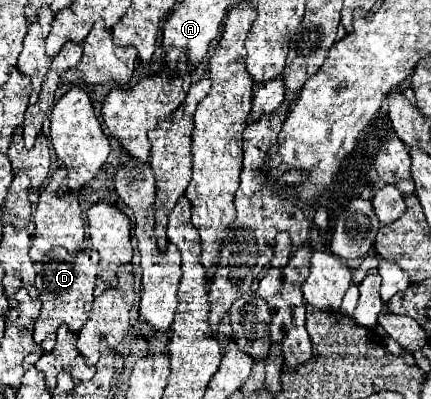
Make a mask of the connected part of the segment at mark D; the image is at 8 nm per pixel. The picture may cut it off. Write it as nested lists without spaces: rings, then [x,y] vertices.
[[[55,247],[45,255],[43,261],[35,263],[35,287],[41,291],[39,299],[43,303],[41,313],[35,323],[35,343],[43,347],[47,353],[55,349],[55,333],[59,325],[67,325],[73,333],[79,333],[79,329],[85,325],[85,321],[91,317],[91,303],[93,303],[93,287],[97,279],[97,265],[99,255],[93,249],[85,249],[79,255],[69,255],[63,247]]]

